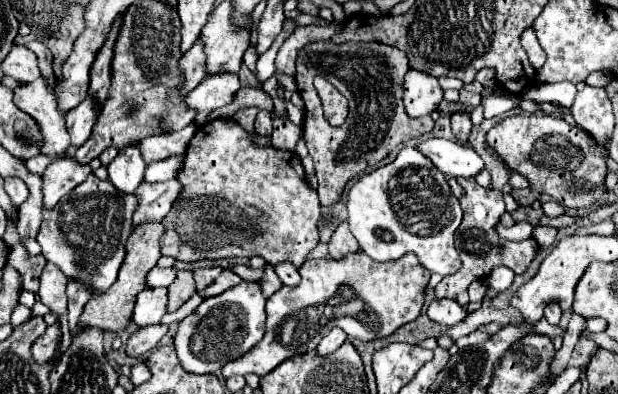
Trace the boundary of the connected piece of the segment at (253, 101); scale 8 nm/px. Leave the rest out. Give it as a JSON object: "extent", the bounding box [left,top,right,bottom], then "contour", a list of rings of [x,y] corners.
{"extent":[209,89,273,121],"contour":[[[239,89],[235,99],[227,107],[221,107],[221,111],[213,111],[209,119],[213,121],[213,119],[233,117],[233,113],[243,107],[257,107],[257,109],[267,109],[273,113],[273,101],[263,89]]]}

